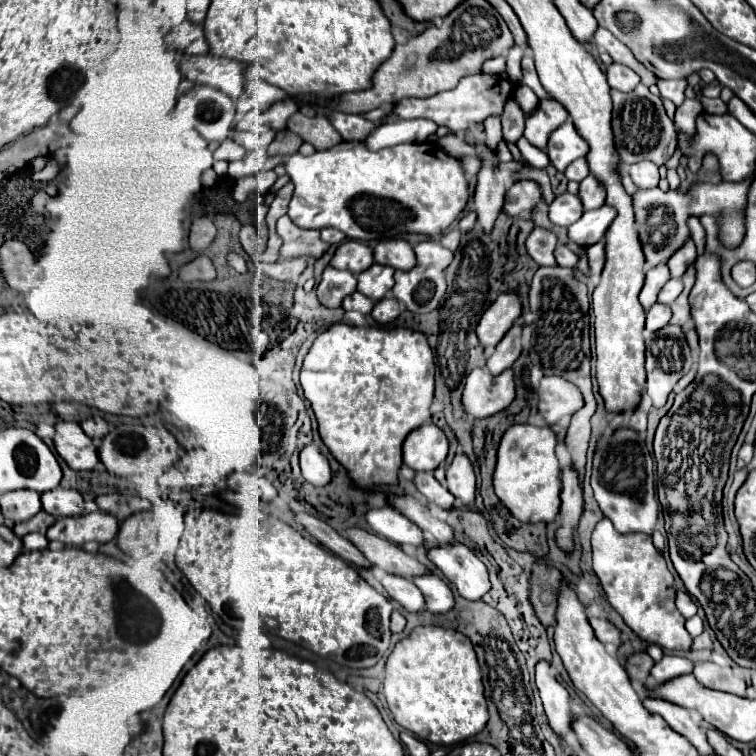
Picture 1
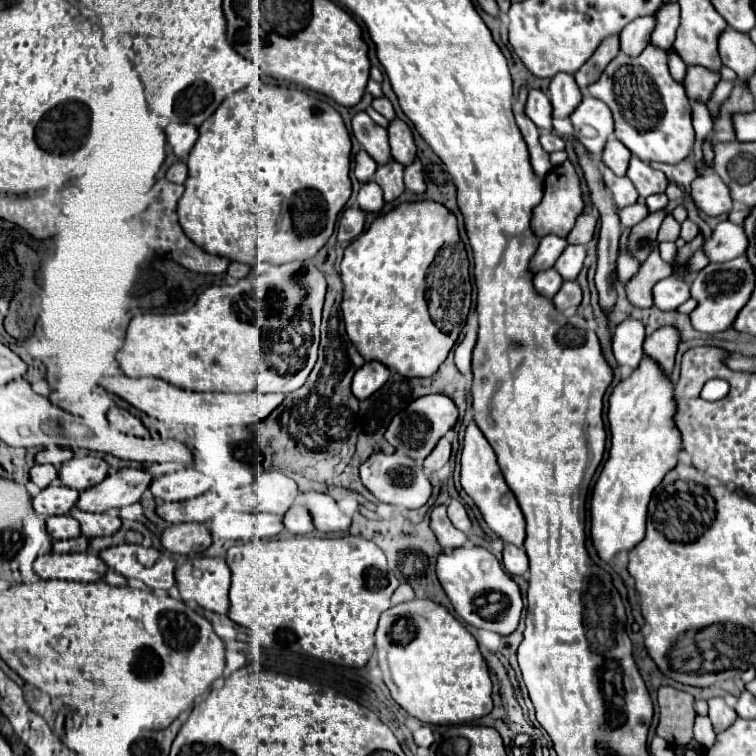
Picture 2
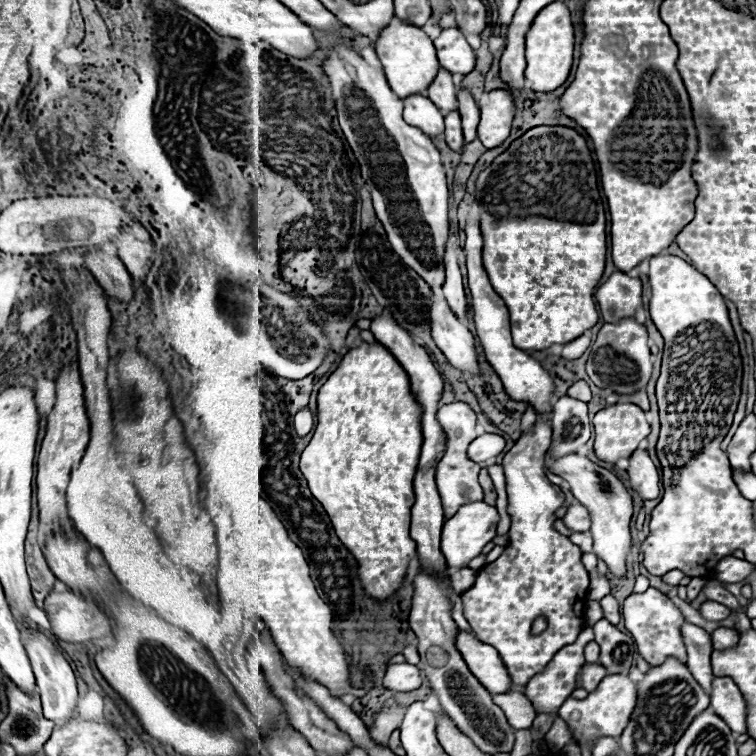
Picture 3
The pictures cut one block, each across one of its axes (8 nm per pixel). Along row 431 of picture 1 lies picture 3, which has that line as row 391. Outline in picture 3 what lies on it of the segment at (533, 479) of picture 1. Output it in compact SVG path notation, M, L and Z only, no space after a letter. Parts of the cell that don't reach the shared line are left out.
M478 224L466 226L466 250L468 250L466 256L468 256L470 306L472 306L476 332L478 332L478 338L482 342L486 360L502 376L502 384L506 384L506 392L510 392L510 396L514 396L516 400L526 400L528 404L534 404L534 408L540 414L550 412L550 400L552 400L554 384L552 384L548 372L532 356L528 356L524 350L520 350L512 344L508 308L506 308L504 300L492 290L488 274L482 266L482 236L480 236L480 226Z

